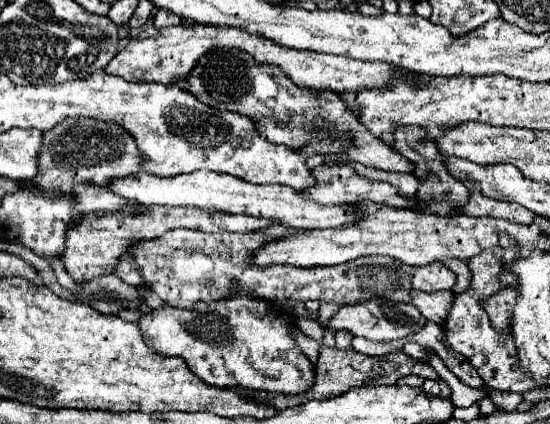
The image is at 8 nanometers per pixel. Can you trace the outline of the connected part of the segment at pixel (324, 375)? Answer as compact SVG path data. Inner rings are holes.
M320 348L320 356L318 356L318 362L314 364L314 384L302 392L302 394L274 394L274 392L252 392L252 390L244 390L244 388L228 388L236 394L242 394L242 396L250 396L254 398L258 404L264 404L268 408L288 408L288 406L298 406L298 404L304 404L312 398L316 400L326 400L330 396L340 396L344 394L348 388L354 388L354 386L390 386L390 384L396 384L398 378L402 376L408 376L408 374L418 374L422 378L430 378L430 380L440 380L438 372L428 364L428 362L422 362L422 360L416 360L404 352L392 352L392 354L384 354L384 356L366 356L366 354L360 354L356 350L338 350L338 348Z

